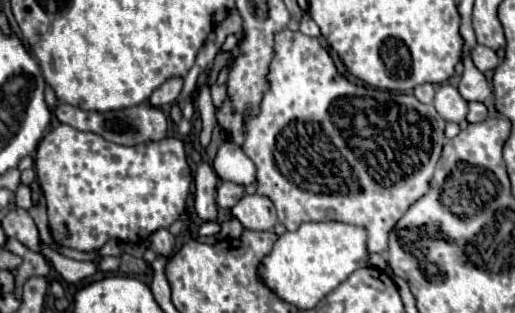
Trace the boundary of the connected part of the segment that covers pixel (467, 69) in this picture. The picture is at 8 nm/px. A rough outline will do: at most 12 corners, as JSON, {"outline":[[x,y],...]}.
{"outline":[[464,60],[458,92],[468,102],[486,102],[492,96],[484,74]]}

